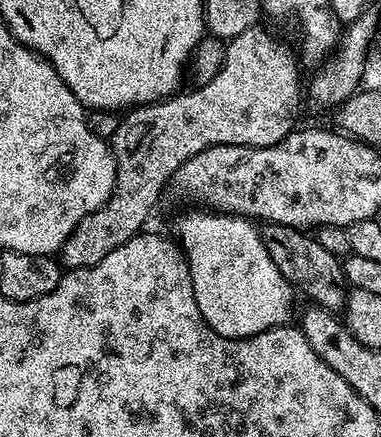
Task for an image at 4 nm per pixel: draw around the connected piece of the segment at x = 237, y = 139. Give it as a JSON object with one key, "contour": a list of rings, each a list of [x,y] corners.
{"contour":[[[255,26],[229,40],[225,47],[226,57],[212,82],[157,104],[144,104],[119,119],[118,129],[108,140],[116,162],[114,189],[104,206],[88,214],[68,234],[60,253],[63,269],[96,266],[116,246],[124,246],[124,242],[139,235],[158,204],[158,195],[168,188],[176,170],[200,150],[212,146],[267,148],[295,131],[300,60],[291,45],[281,44],[262,26]]]}

